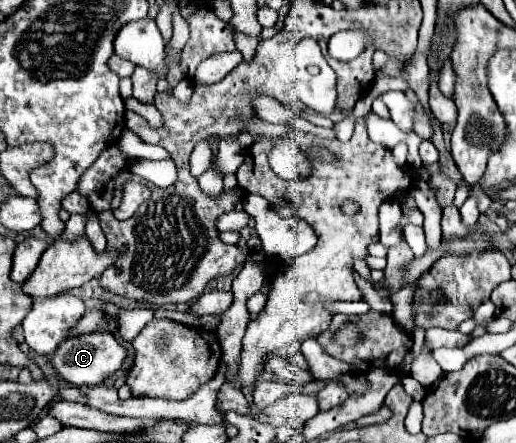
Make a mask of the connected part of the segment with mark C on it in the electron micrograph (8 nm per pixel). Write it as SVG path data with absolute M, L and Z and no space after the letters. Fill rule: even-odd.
M96 332L90 336L80 336L80 338L70 338L64 340L58 350L52 354L50 362L54 366L54 370L72 386L96 386L102 384L106 378L110 378L114 372L118 372L124 364L124 360L128 358L128 350L124 348L122 342L116 340L114 334L110 332Z

